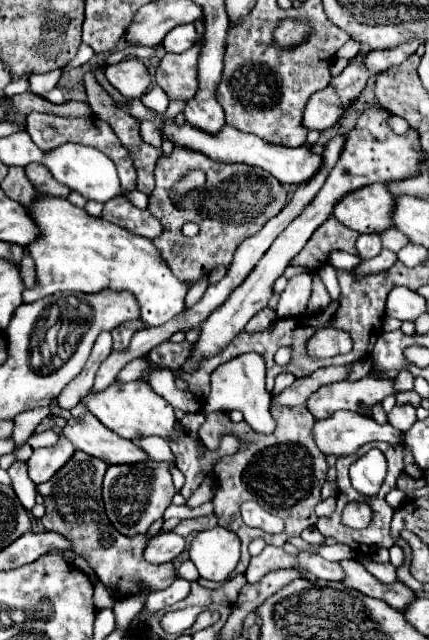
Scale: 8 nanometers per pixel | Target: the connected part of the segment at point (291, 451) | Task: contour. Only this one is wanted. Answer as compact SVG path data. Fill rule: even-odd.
M271 404L271 416L275 418L275 424L277 424L273 434L259 434L247 422L235 424L223 412L205 414L205 422L199 428L201 442L205 442L207 448L211 448L211 450L219 448L219 440L223 434L219 430L235 432L249 444L249 448L241 450L239 454L221 456L213 468L215 486L217 486L215 498L213 498L217 524L235 532L241 540L241 560L232 573L232 577L246 572L249 558L251 558L247 552L247 546L255 536L261 536L267 544L283 546L291 536L299 536L305 528L315 526L315 520L317 520L315 506L321 500L319 492L321 492L321 486L325 484L325 472L329 466L311 434L315 418L311 416L311 412L307 408L287 408L281 404ZM245 500L255 500L261 506L265 506L267 512L281 516L285 520L285 530L275 536L273 534L255 534L253 528L243 524L241 514L239 514L239 506Z

